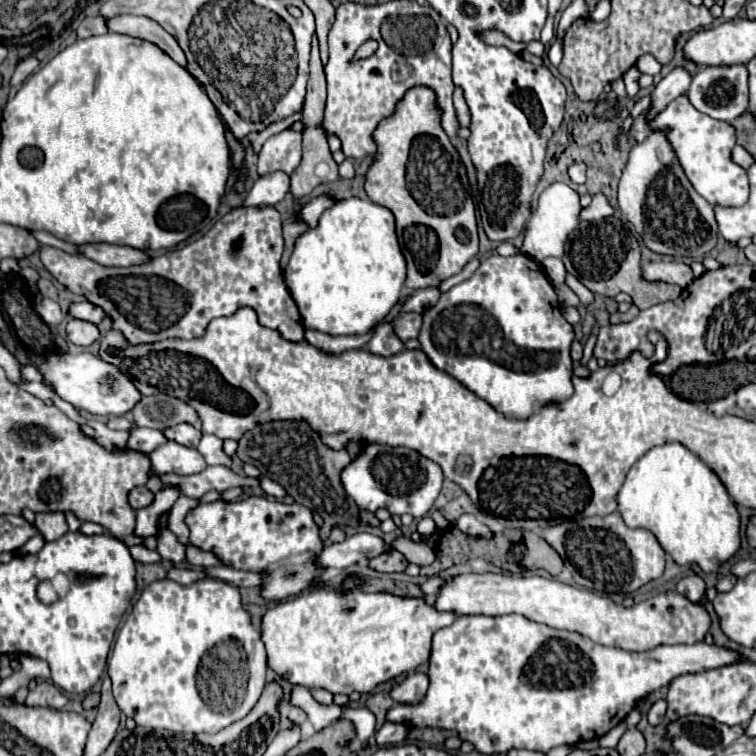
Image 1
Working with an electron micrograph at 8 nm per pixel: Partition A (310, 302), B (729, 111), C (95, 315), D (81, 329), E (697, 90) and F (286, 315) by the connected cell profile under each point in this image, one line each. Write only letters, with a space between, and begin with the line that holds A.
A
B E
C
D
F

